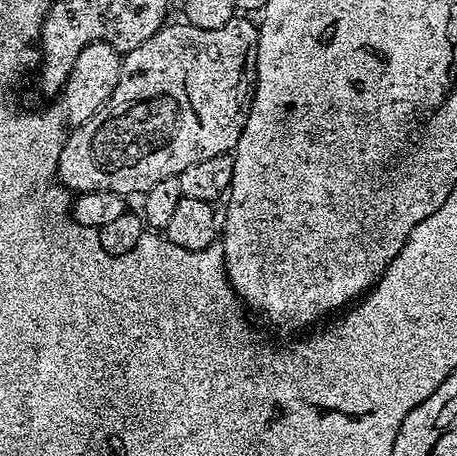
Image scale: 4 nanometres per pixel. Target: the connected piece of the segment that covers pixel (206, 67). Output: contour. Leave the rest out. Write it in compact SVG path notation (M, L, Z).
M236 17L230 19L228 23L221 25L221 29L197 29L193 24L186 21L168 22L157 33L153 33L153 37L149 37L149 41L137 45L137 49L126 52L119 65L119 84L113 89L109 101L105 101L105 105L101 105L101 109L97 109L97 113L93 113L93 117L89 117L89 121L85 121L81 126L74 128L64 138L63 148L59 154L58 182L71 193L108 191L124 197L130 197L130 195L139 197L142 196L143 192L153 189L153 185L157 185L157 181L174 179L185 169L189 169L189 165L197 165L197 161L205 161L209 157L234 152L247 120L247 108L251 105L251 97L255 86L259 28L252 20L250 23L247 19L250 18Z

